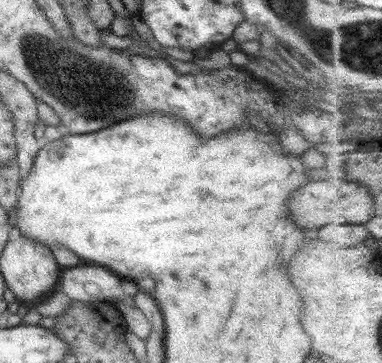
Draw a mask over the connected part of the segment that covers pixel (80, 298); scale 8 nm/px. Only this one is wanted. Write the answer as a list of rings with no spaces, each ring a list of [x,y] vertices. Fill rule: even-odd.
[[[83,265],[64,268],[57,283],[57,291],[65,293],[77,302],[123,301],[133,304],[133,296],[125,294],[121,288],[122,277],[115,277],[111,270],[103,266]]]

